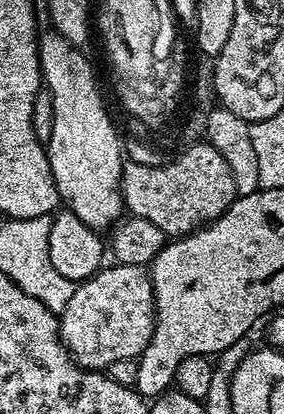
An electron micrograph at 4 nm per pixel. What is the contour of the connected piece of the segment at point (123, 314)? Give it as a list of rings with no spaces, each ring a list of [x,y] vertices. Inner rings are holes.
[[[104,265],[92,278],[76,285],[59,318],[59,336],[76,364],[100,372],[109,364],[138,359],[154,327],[155,293],[150,273],[141,266]]]

